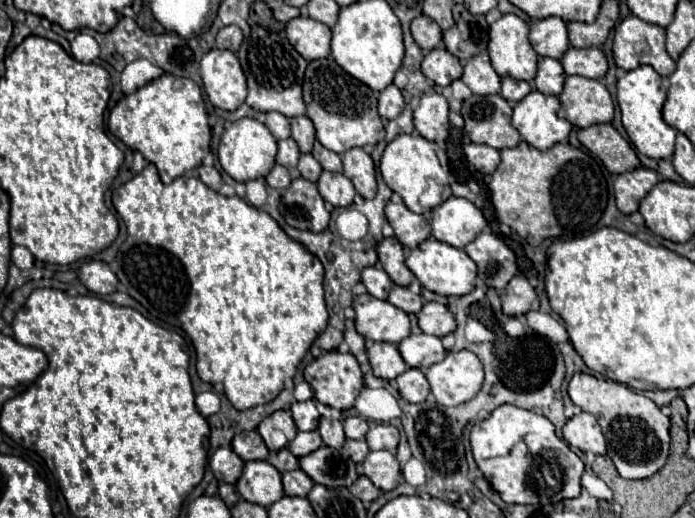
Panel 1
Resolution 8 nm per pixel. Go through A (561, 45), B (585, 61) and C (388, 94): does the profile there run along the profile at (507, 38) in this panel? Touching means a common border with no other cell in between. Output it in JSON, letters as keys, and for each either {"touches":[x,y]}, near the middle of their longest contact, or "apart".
{"A":{"touches":[530,43]},"B":"apart","C":"apart"}

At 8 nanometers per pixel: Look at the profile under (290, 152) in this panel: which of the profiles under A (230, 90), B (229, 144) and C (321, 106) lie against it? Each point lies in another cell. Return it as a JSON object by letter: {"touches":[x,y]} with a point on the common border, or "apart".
{"A":"apart","B":{"touches":[276,150]},"C":"apart"}

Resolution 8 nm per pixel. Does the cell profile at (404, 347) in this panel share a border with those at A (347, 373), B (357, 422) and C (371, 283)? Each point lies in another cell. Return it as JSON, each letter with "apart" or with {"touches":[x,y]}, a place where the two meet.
{"A":"apart","B":"apart","C":"apart"}

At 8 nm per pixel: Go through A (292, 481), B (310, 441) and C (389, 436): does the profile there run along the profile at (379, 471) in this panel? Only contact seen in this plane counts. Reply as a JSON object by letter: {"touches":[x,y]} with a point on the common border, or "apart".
{"A":"apart","B":"apart","C":{"touches":[383,449]}}

